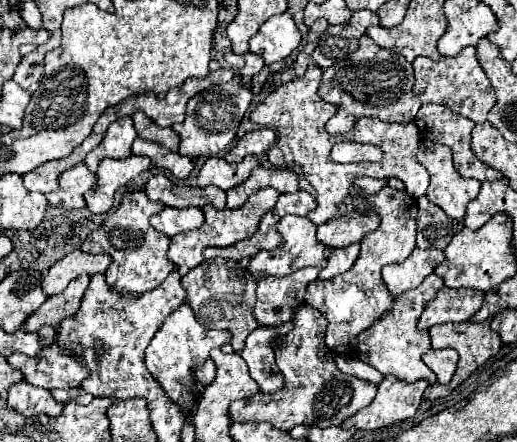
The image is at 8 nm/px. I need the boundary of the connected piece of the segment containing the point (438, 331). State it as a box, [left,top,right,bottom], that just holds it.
[423,321,501,401]

